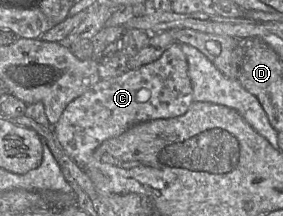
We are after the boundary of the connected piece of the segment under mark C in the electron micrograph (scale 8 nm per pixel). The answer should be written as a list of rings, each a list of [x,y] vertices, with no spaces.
[[[179,43],[172,44],[156,61],[120,76],[99,80],[87,92],[71,101],[53,125],[53,132],[64,151],[85,172],[96,148],[134,125],[156,119],[181,116],[193,103],[188,63]]]

